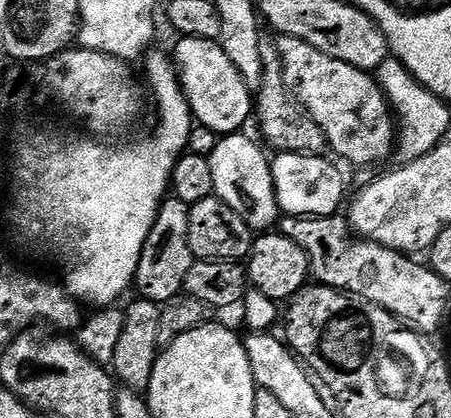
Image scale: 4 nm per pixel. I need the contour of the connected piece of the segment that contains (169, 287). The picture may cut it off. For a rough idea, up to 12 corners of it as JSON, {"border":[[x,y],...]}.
{"border":[[189,204],[159,206],[134,290],[160,305],[183,291]]}

